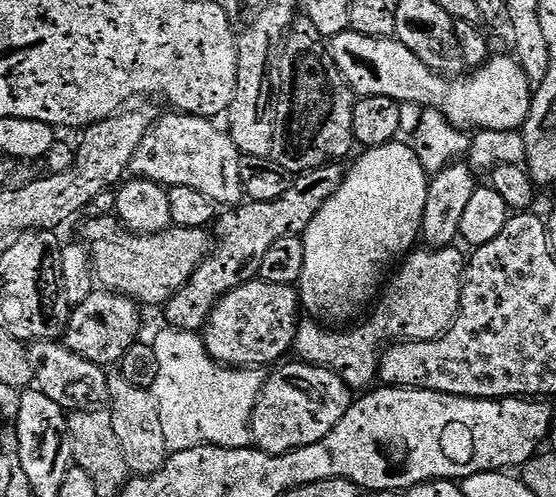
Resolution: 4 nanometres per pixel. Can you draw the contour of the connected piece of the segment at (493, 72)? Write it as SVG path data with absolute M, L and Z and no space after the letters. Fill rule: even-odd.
M349 30L331 37L330 47L338 70L342 70L342 78L346 78L346 82L357 97L381 96L382 98L394 98L401 105L419 104L423 109L440 111L450 123L461 130L520 130L528 120L534 85L528 80L515 55L493 55L481 68L469 71L467 75L463 74L456 79L448 79L428 69L395 38L390 40L366 38L366 34L358 34Z

